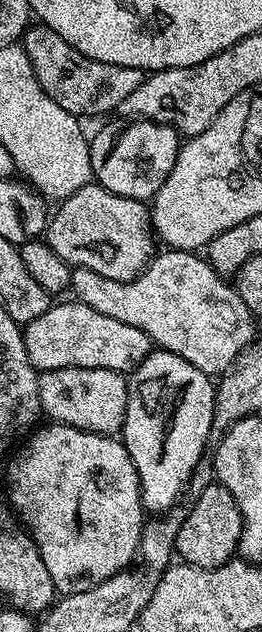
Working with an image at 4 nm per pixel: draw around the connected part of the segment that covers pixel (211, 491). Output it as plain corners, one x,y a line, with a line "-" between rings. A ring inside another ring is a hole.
219,484
205,486
195,498
198,499
195,500
194,507
182,518
182,527
178,530
174,549
185,565
211,570
223,566
237,555
242,528
241,512
228,488

